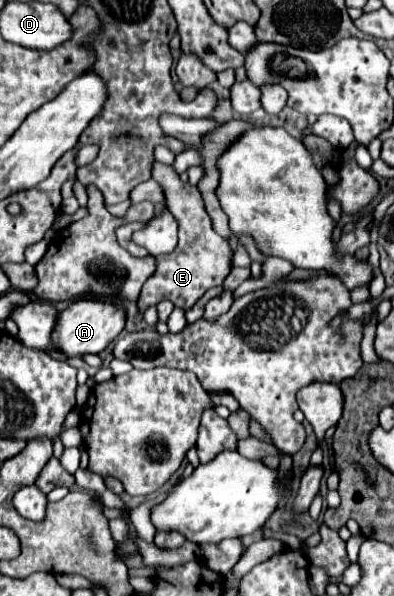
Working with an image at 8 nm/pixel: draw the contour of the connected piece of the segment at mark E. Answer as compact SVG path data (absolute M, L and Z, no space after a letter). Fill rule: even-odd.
M162 163L154 165L152 179L160 183L160 187L166 193L166 207L168 211L176 217L178 221L178 247L168 253L156 257L158 269L156 275L152 275L140 293L138 307L144 311L150 305L158 305L162 299L172 301L180 309L190 309L210 287L222 285L226 275L230 273L230 263L232 263L232 249L224 237L220 237L212 229L212 221L204 209L204 201L200 197L198 187L180 181L178 173Z

